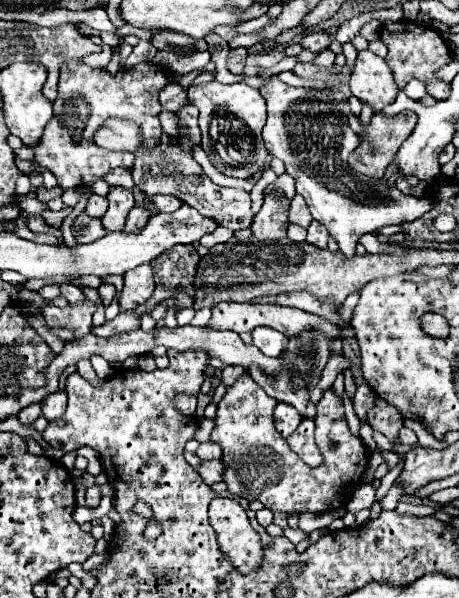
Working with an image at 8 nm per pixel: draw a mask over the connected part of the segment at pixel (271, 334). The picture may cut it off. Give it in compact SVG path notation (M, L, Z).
M268 327L254 329L252 337L254 337L254 345L268 357L282 357L282 353L286 353L288 349L288 337L284 337L276 329L268 329Z

